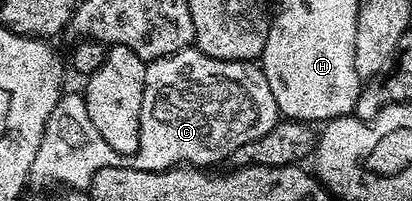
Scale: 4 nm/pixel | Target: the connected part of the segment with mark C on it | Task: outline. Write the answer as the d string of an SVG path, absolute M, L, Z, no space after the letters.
M188 48L181 51L181 56L170 54L167 58L158 58L156 62L147 63L145 72L145 92L141 100L141 116L139 117L139 147L137 152L130 155L129 165L133 170L169 170L176 166L188 165L200 168L211 168L214 162L226 163L227 158L237 148L241 148L243 140L237 136L243 136L251 130L253 124L253 112L249 110L249 104L253 102L249 92L239 84L241 102L207 102L203 96L207 94L205 86L211 82L209 76L215 76L213 66L205 66L203 70L203 53L197 48Z

